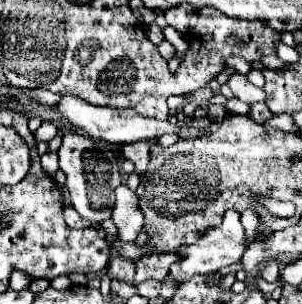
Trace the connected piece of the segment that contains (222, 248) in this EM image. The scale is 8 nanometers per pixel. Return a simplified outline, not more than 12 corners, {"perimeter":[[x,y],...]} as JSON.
{"perimeter":[[237,210],[195,244],[171,276],[185,282],[239,262],[247,236]]}

